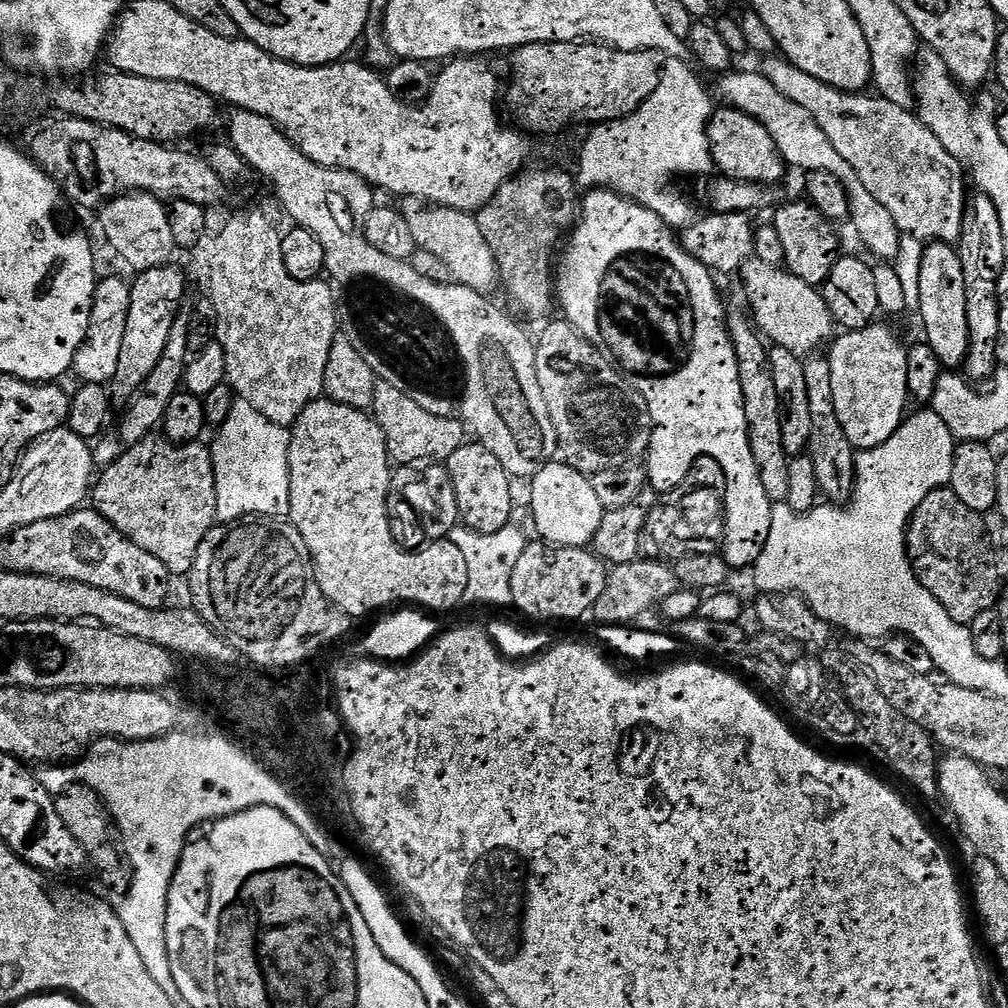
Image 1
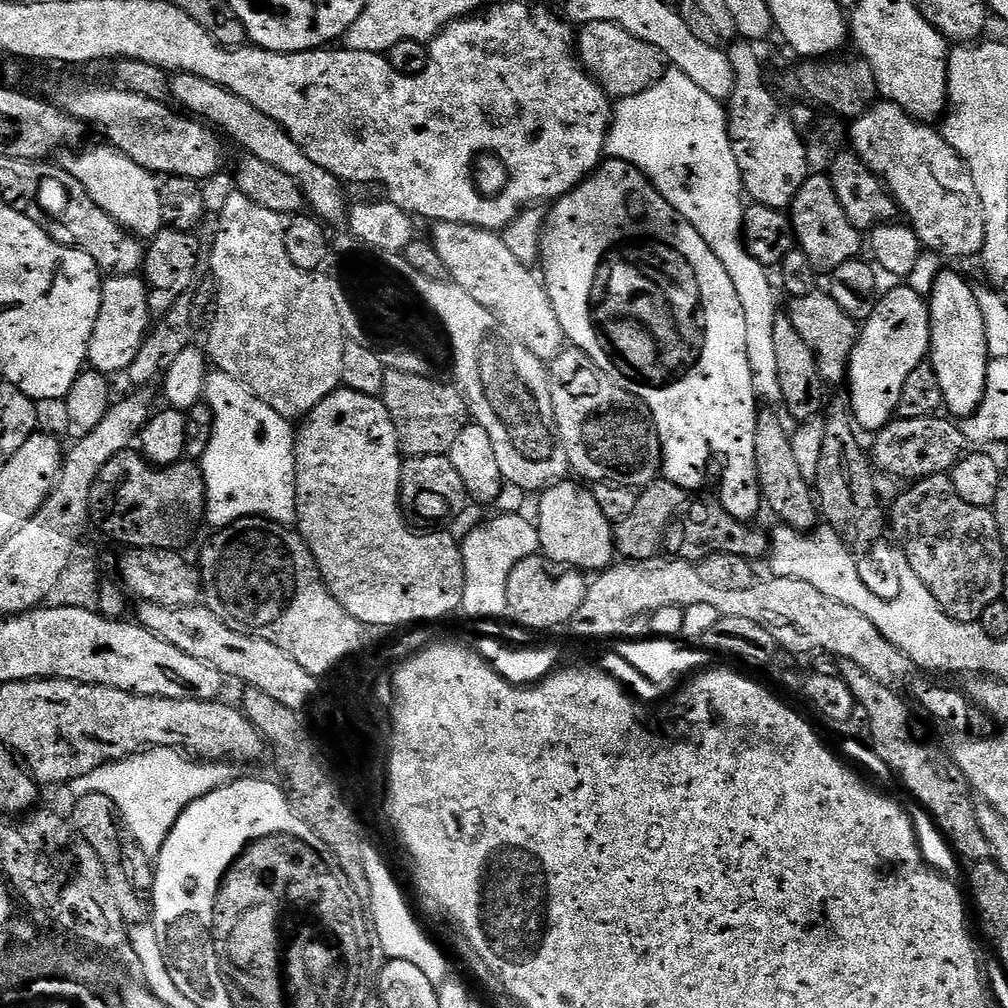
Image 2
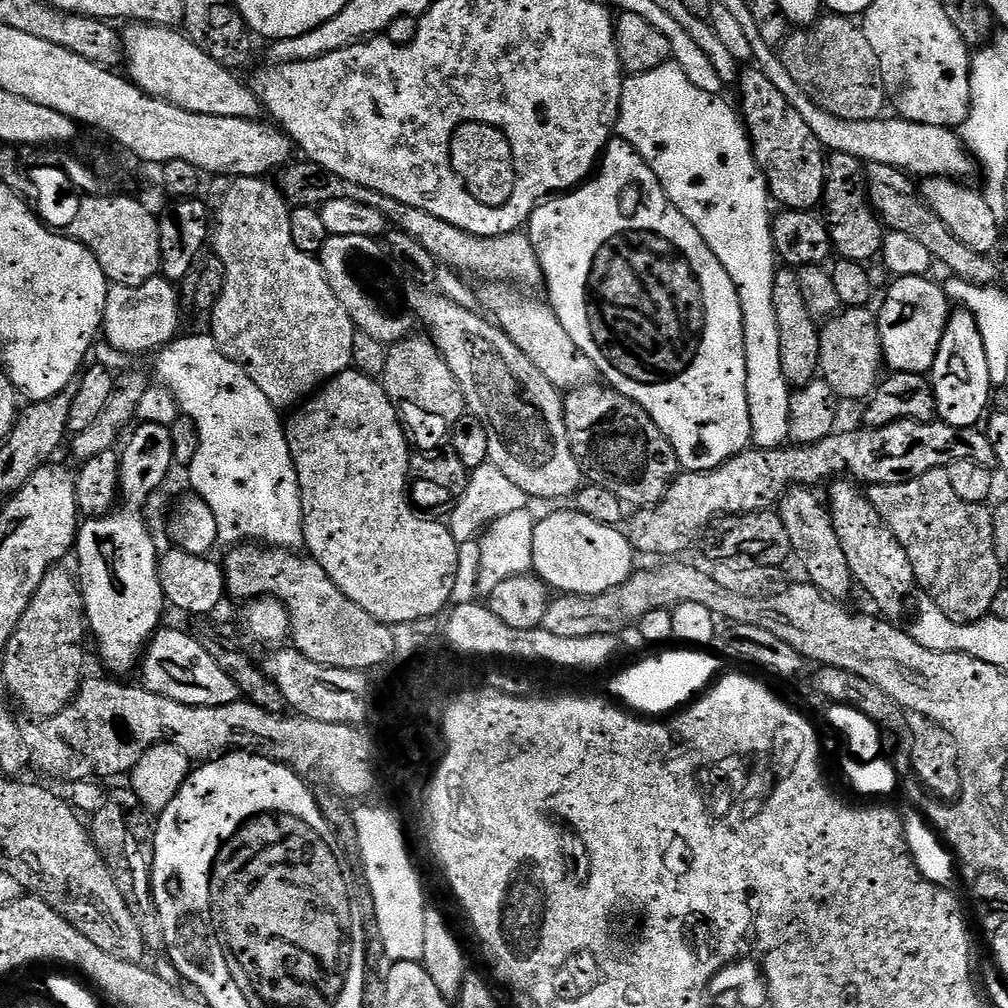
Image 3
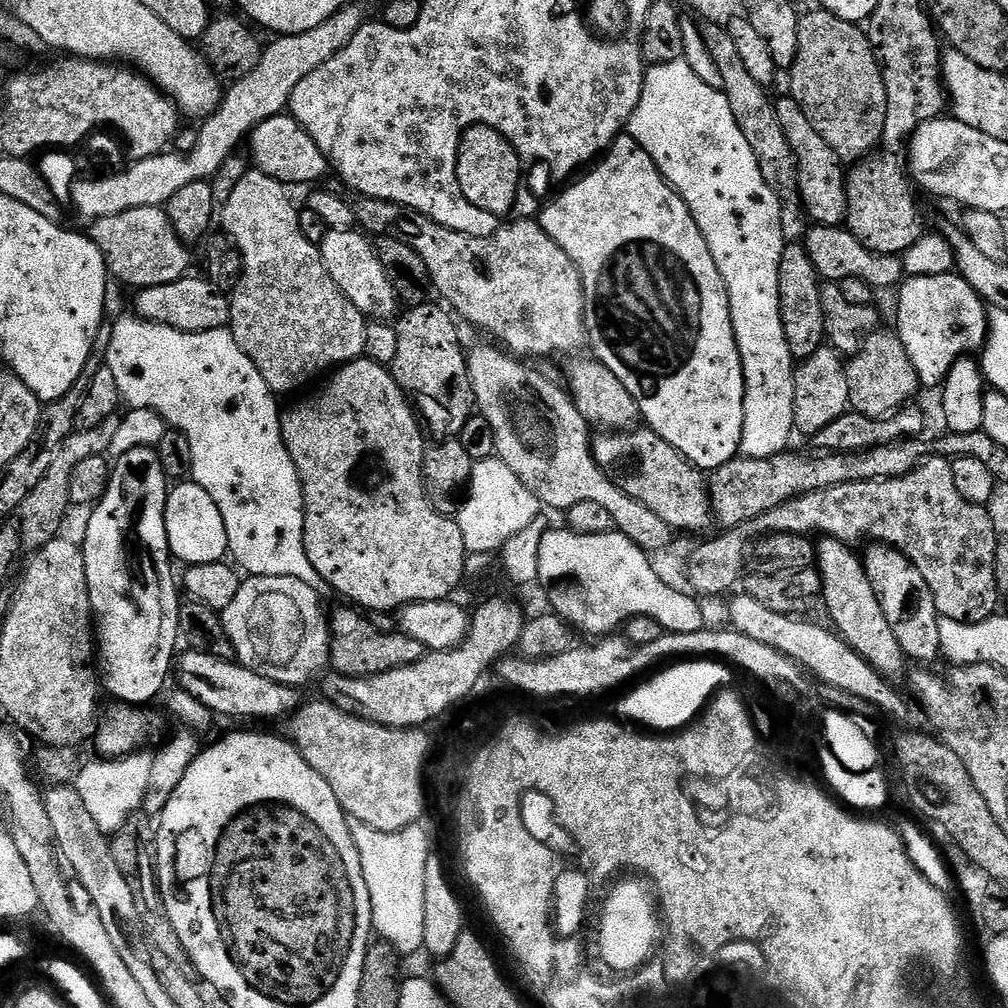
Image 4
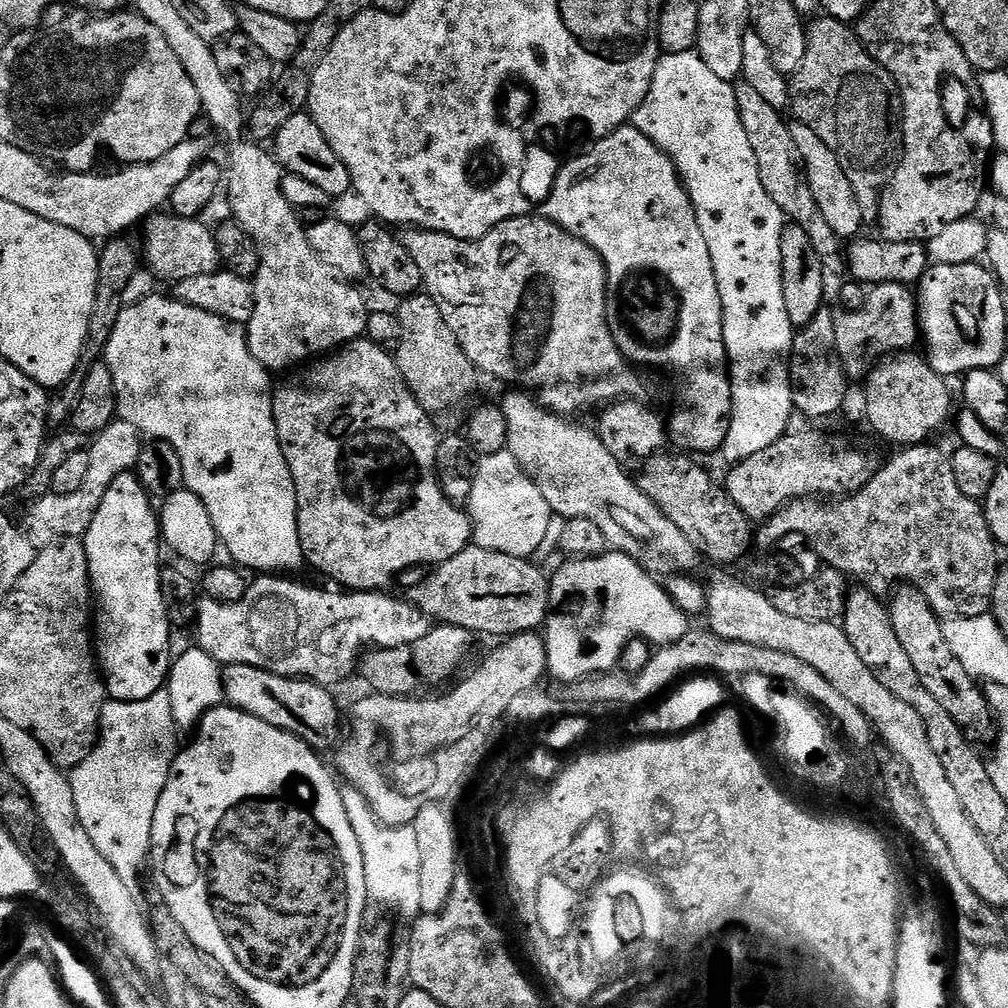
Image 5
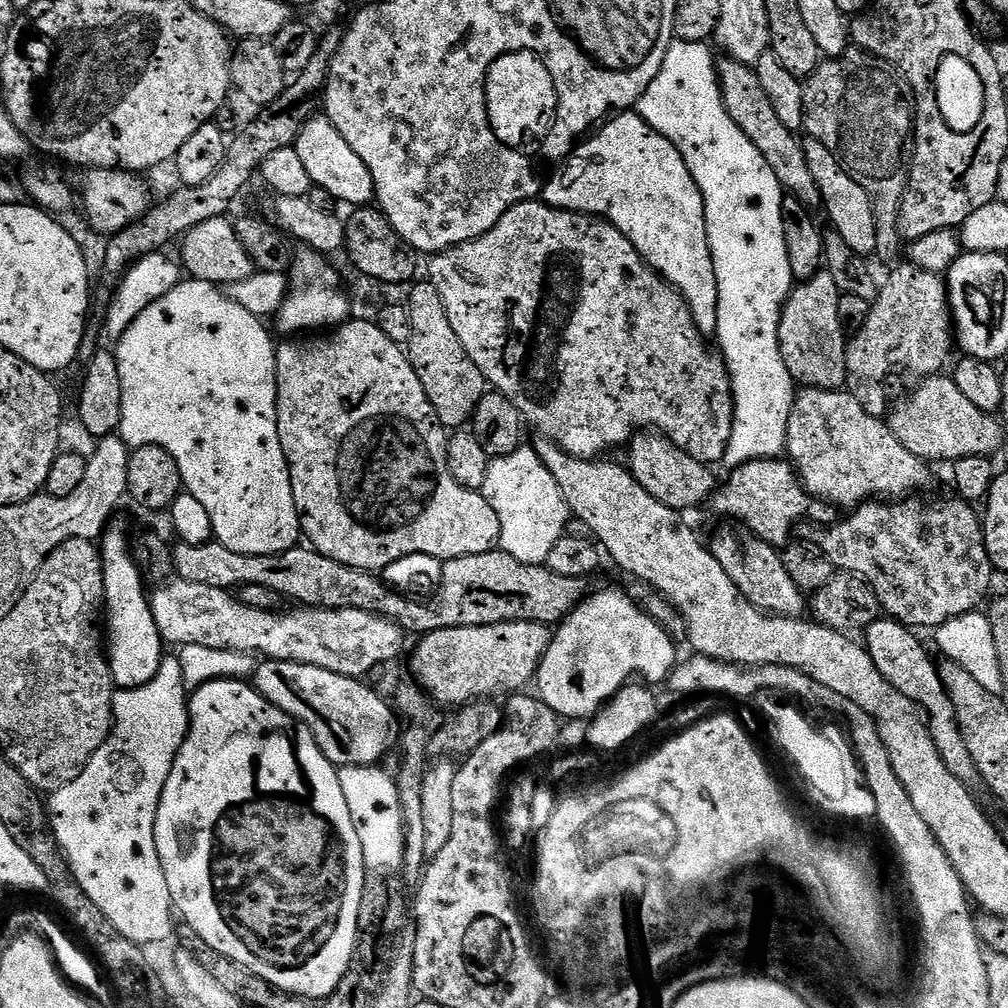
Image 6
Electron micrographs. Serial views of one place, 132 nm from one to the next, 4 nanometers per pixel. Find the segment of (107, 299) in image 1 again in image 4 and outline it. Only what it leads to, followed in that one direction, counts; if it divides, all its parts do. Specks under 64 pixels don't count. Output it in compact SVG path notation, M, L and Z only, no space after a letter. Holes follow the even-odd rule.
M185 275L183 280L166 282L162 286L139 289L135 293L135 315L155 324L174 326L174 330L183 332L205 332L215 328L228 328L232 319L229 297L215 288L208 279L200 277L199 280L192 275Z

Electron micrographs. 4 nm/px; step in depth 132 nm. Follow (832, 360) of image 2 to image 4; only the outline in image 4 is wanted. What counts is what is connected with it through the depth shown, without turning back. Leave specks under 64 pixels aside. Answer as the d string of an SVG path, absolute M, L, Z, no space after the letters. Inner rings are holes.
M877 330L869 334L864 345L850 357L846 364L846 386L850 388L848 403L851 411L860 412L863 416L883 418L899 412L921 391L920 379L906 354L895 331Z

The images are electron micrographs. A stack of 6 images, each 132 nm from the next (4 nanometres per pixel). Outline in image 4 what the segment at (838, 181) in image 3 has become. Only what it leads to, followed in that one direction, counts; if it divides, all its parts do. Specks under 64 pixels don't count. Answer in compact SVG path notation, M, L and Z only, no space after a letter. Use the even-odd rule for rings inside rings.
M877 150L847 169L844 177L848 203L846 227L866 250L883 256L900 256L926 234L926 228L916 201L918 192L906 171L905 161L884 151Z

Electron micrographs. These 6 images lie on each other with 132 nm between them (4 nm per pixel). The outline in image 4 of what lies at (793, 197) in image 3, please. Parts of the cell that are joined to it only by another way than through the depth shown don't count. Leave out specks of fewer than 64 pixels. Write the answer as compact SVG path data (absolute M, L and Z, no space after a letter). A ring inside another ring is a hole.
M791 98L775 101L778 122L782 122L782 130L792 147L792 153L796 158L796 174L798 186L800 187L800 200L808 211L808 216L816 224L841 227L845 223L848 214L848 203L846 202L846 175L845 165L834 154L830 146L826 146L826 138L810 126L810 118L802 114L802 106Z

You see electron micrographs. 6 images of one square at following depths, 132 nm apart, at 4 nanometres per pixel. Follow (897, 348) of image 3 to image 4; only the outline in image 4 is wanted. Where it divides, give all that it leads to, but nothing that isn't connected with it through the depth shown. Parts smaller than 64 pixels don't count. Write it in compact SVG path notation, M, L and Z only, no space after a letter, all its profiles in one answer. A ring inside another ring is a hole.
M952 272L937 276L907 277L899 285L899 292L894 331L902 346L906 346L910 362L914 362L921 389L939 389L954 362L983 349L988 338L989 309L970 286L970 282Z

